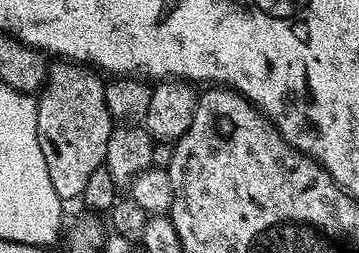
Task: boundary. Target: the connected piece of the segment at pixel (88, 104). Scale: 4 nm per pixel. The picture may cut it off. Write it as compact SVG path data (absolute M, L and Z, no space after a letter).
M63 59L56 60L54 64L48 68L46 84L37 97L37 139L41 143L41 155L45 155L45 167L53 183L53 191L57 191L64 203L71 203L74 197L75 200L82 198L85 183L92 177L93 171L104 168L113 118L105 103L104 78L94 68L83 63L68 63Z

